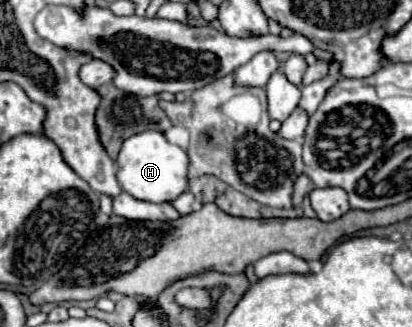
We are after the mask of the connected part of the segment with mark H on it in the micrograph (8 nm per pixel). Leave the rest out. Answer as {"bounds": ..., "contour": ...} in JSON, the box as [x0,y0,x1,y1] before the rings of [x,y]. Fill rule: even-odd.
{"bounds":[115,130,187,202],"contour":[[[147,130],[129,136],[121,144],[121,152],[115,160],[117,182],[121,188],[137,200],[145,202],[171,202],[187,190],[187,152],[175,144],[169,144],[161,132]]]}

